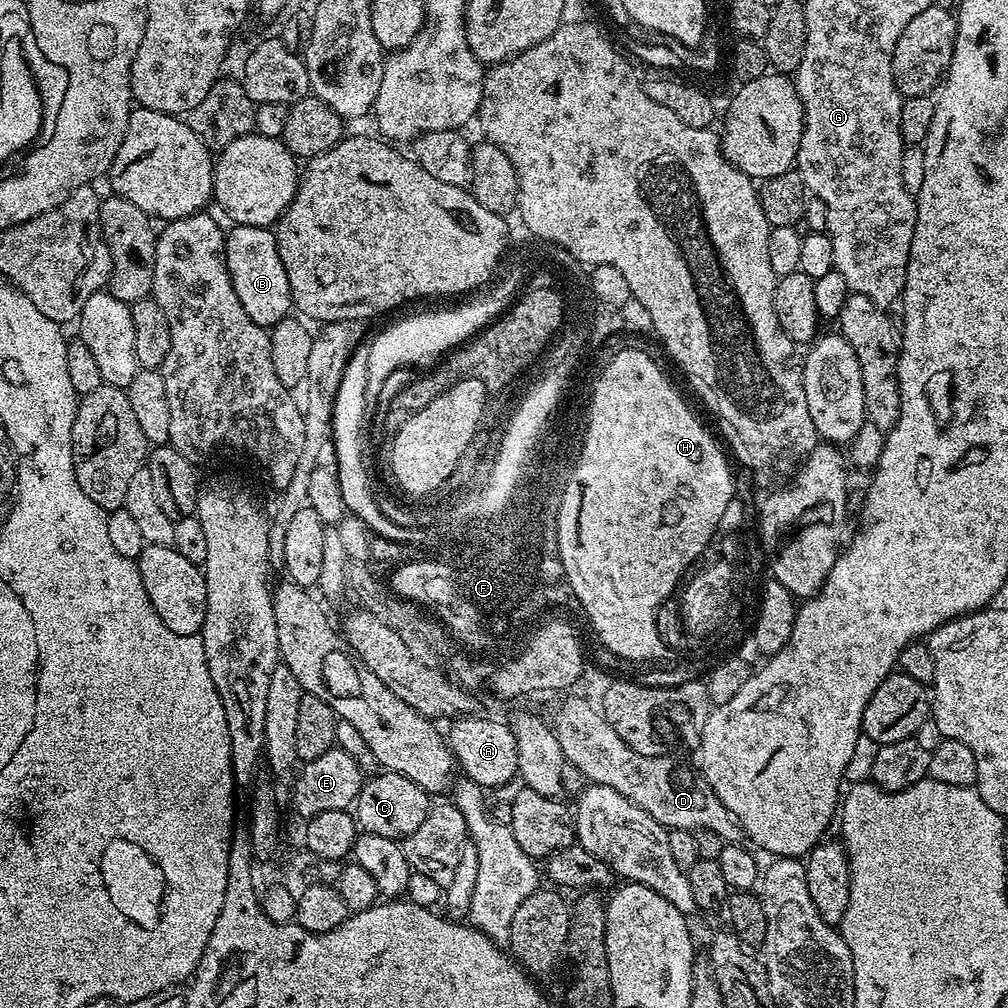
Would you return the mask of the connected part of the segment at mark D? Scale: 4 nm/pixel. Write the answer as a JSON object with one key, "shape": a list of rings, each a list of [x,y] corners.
{"shape":[[[568,696],[557,706],[556,717],[551,718],[550,724],[565,761],[578,766],[585,781],[610,786],[669,830],[710,830],[729,844],[738,844],[745,839],[740,823],[729,814],[726,806],[722,806],[704,776],[691,776],[682,765],[675,764],[668,754],[638,754],[638,750],[626,746],[626,742],[622,742],[622,738],[614,734],[614,726],[610,726],[597,705],[595,708],[590,701],[583,700],[580,696]]]}

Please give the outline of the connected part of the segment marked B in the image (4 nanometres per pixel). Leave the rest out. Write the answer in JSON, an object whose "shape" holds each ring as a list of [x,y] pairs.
{"shape":[[[245,224],[229,227],[224,238],[224,265],[230,274],[234,294],[238,294],[238,302],[242,302],[242,310],[246,310],[258,326],[271,330],[293,311],[290,278],[286,278],[286,266],[282,266],[272,228]]]}

